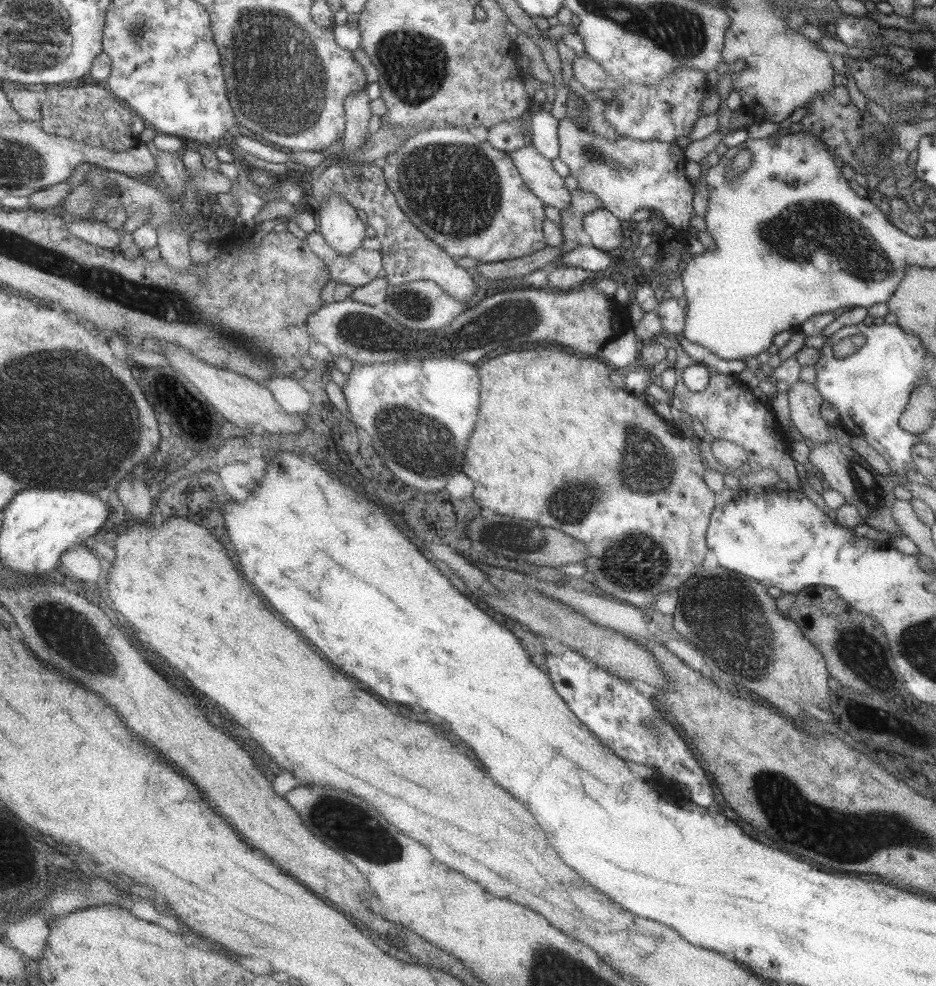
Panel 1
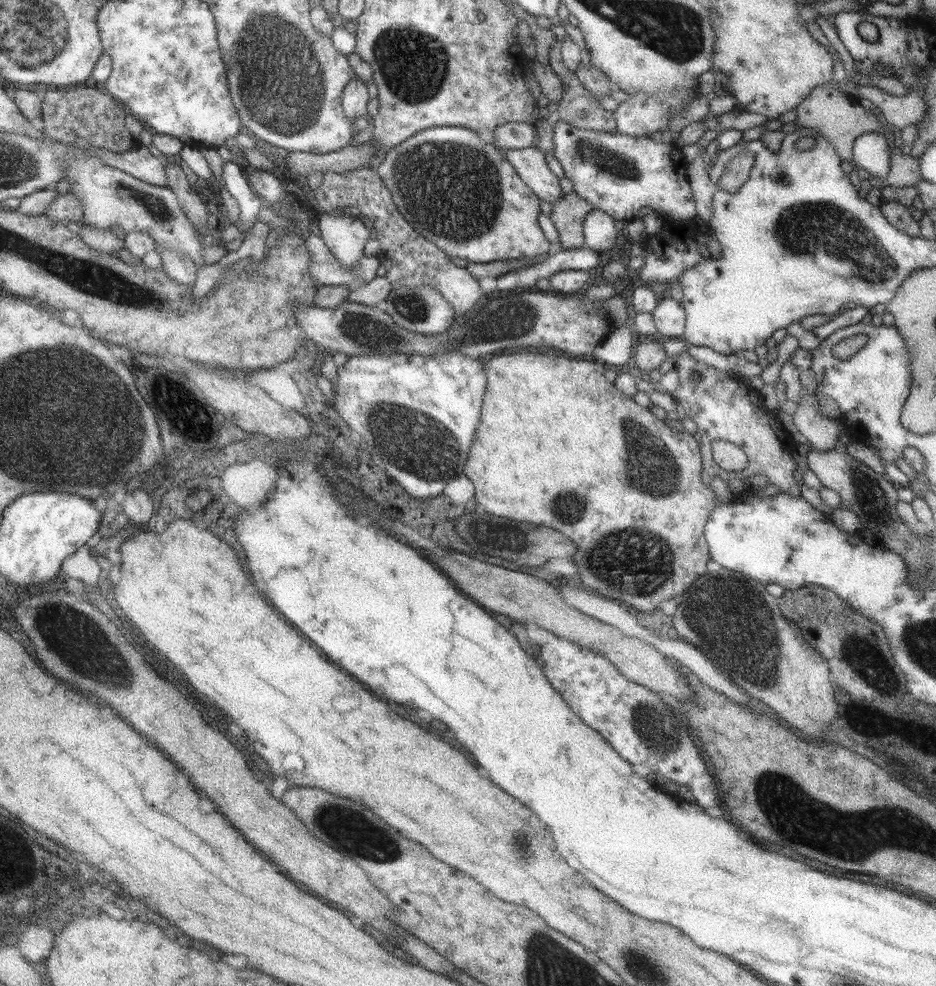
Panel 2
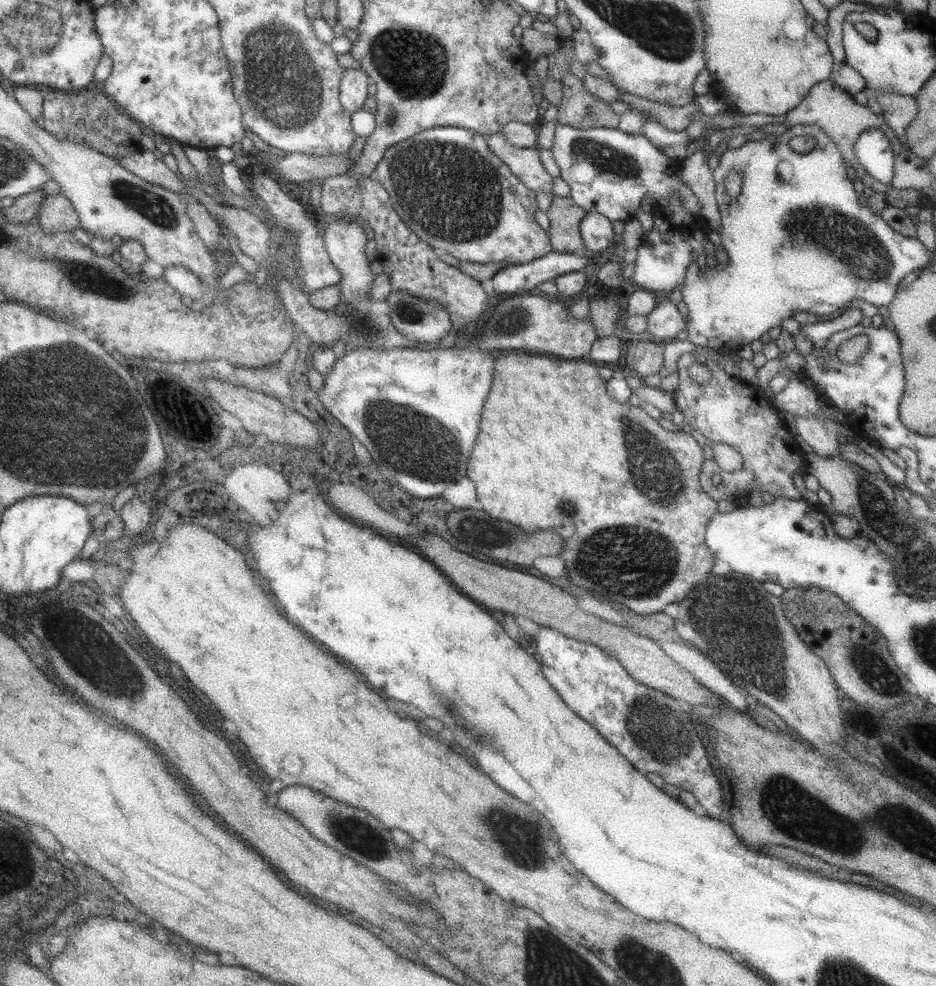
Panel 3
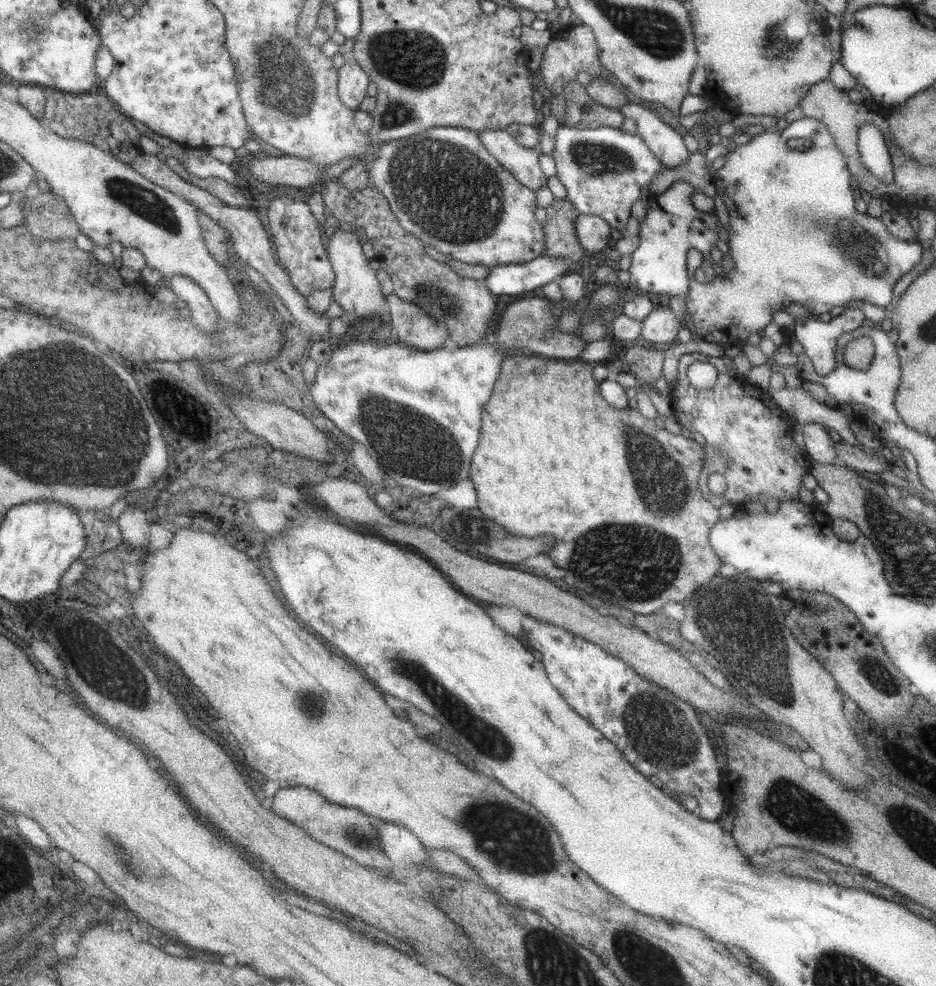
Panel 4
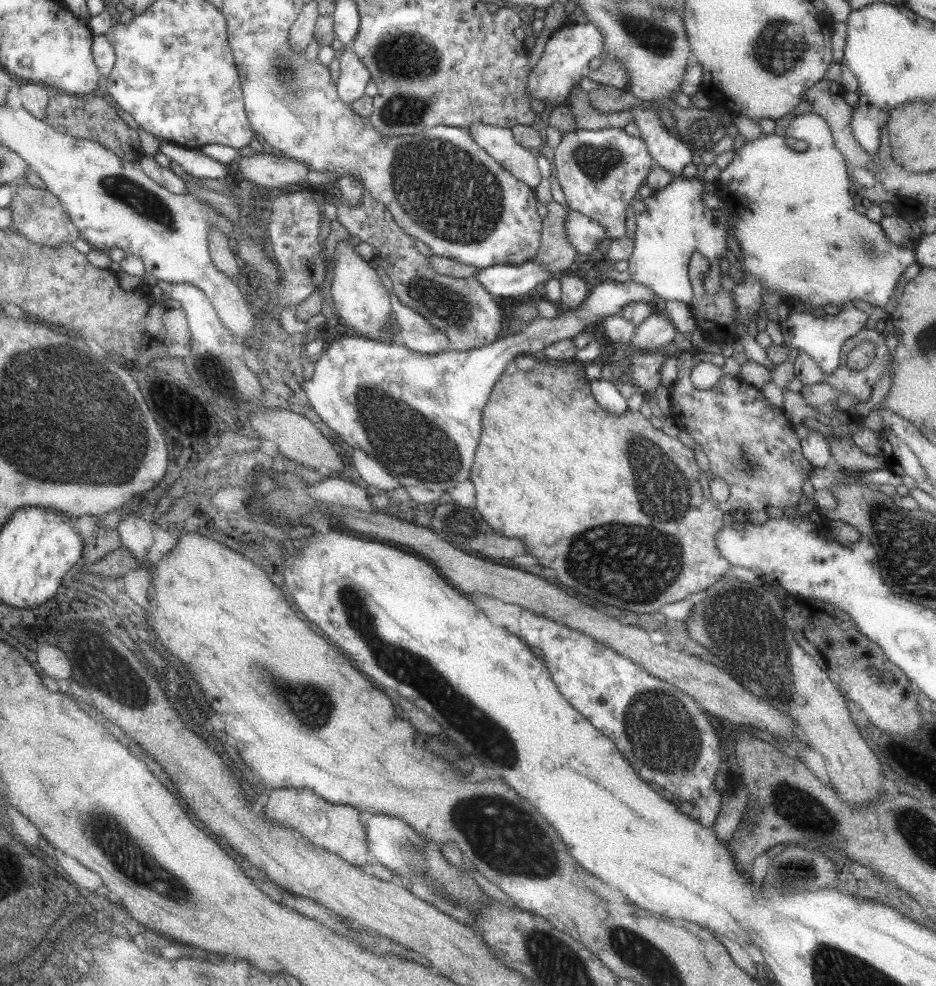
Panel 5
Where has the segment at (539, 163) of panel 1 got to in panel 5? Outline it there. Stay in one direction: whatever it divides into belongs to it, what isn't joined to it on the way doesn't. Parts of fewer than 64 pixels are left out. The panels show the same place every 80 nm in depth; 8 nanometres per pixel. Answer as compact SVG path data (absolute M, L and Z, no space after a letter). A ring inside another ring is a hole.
M471 124L466 128L473 142L506 172L533 190L539 185L538 155L517 144L511 129L487 124Z

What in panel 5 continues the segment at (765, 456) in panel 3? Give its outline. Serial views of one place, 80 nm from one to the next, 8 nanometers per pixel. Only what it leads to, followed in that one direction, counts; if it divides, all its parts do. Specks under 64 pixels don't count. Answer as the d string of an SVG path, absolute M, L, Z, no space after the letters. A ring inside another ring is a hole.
M685 350L677 354L676 379L669 386L669 404L671 420L679 431L684 430L694 440L695 444L701 446L710 468L701 473L698 478L702 493L714 507L723 512L736 511L745 514L747 510L761 510L768 506L776 506L779 509L797 506L799 498L802 496L801 486L808 478L812 466L802 457L800 440L795 435L794 426L790 420L785 418L781 407L769 406L765 401L760 389L748 384L739 376L722 374L714 384L713 389L699 390L691 382L690 374L692 368L698 362L710 362L718 367L723 366L725 359L721 353L691 353ZM713 477L721 478L725 481L729 489L729 496L726 501L716 501L709 493L709 480Z

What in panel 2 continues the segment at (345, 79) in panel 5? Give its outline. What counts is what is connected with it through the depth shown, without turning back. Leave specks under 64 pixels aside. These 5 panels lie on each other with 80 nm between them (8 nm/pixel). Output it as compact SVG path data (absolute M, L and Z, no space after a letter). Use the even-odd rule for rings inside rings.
M351 77L345 83L340 94L340 105L347 120L349 120L349 124L351 124L351 139L349 139L349 144L352 143L355 134L358 134L353 129L353 120L355 120L355 117L367 115L366 104L368 100L367 82L361 81L359 77Z

